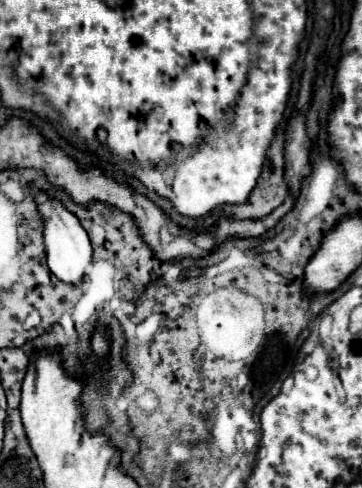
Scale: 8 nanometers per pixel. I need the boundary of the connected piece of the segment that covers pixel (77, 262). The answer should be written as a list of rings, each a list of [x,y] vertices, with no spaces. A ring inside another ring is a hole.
[[[44,190],[34,194],[34,202],[44,224],[44,246],[46,246],[46,260],[50,272],[62,282],[72,282],[72,284],[80,282],[86,266],[92,260],[92,246],[86,230],[80,226],[80,220],[68,208],[64,208],[60,200],[54,200]]]

